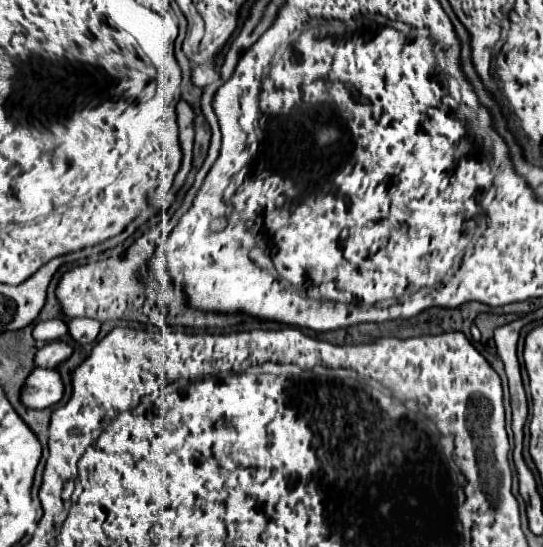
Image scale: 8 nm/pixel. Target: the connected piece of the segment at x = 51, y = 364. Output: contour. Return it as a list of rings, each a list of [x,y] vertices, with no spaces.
[[[58,340],[58,342],[50,342],[46,346],[42,346],[36,356],[34,356],[34,364],[40,368],[56,368],[60,362],[64,362],[68,356],[72,354],[72,346]]]

